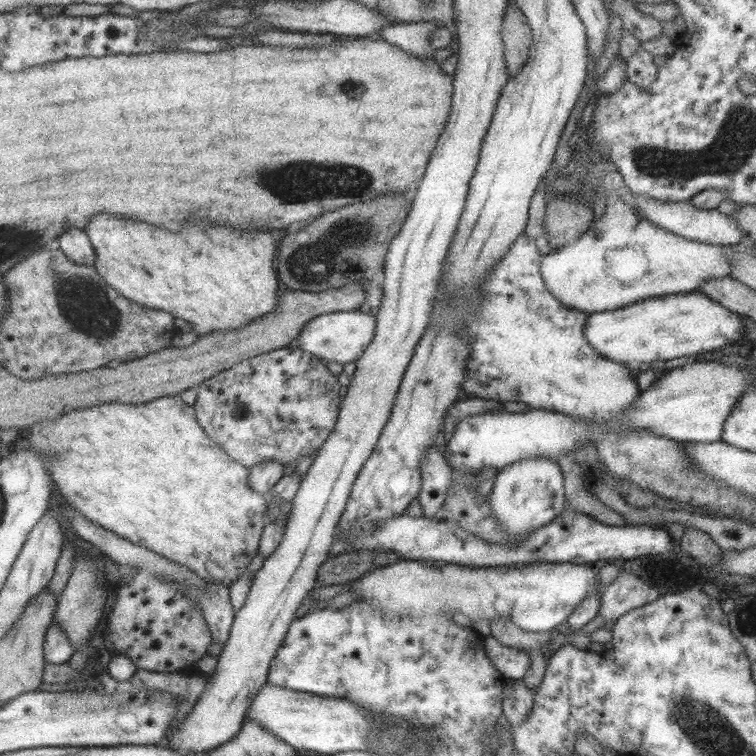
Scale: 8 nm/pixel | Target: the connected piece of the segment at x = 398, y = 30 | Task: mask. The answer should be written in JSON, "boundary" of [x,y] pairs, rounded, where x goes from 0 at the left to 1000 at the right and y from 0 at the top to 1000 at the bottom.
{"boundary":[[[525,30],[503,38],[497,50],[528,62],[552,75],[573,75],[567,45],[577,40],[574,30]]]}

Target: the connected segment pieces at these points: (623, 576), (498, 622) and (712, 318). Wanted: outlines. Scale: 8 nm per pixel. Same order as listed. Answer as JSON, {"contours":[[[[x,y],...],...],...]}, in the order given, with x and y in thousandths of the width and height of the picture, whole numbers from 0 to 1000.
{"contours":[[[[819,754],[816,763],[804,775],[796,776],[794,783],[790,813],[800,823],[816,820],[827,810],[868,792],[865,780],[856,771],[827,754]]],[[[657,816],[646,823],[648,840],[664,854],[679,857],[700,866],[700,884],[690,894],[694,907],[702,913],[716,905],[716,894],[721,889],[722,873],[720,852],[725,849],[731,835],[700,836],[689,833],[676,823],[673,816]]],[[[919,384],[909,389],[885,389],[840,399],[829,407],[776,414],[771,446],[792,471],[815,481],[848,485],[864,476],[888,476],[968,456],[985,443],[980,417]]]]}

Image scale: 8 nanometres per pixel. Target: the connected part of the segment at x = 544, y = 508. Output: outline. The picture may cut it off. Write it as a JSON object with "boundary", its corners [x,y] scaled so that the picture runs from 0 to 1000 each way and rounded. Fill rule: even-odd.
{"boundary":[[[700,604],[660,620],[653,631],[646,656],[648,677],[671,708],[697,709],[746,676],[745,630],[742,619],[729,607]]]}

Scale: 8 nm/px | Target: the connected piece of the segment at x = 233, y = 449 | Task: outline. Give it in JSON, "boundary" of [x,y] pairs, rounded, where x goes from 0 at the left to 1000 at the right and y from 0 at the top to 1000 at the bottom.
{"boundary":[[[374,459],[320,476],[261,511],[254,540],[261,561],[283,587],[321,618],[364,610],[369,615],[390,616],[403,602],[419,599],[440,570],[448,537],[448,505],[431,484],[431,478],[398,463]]]}

